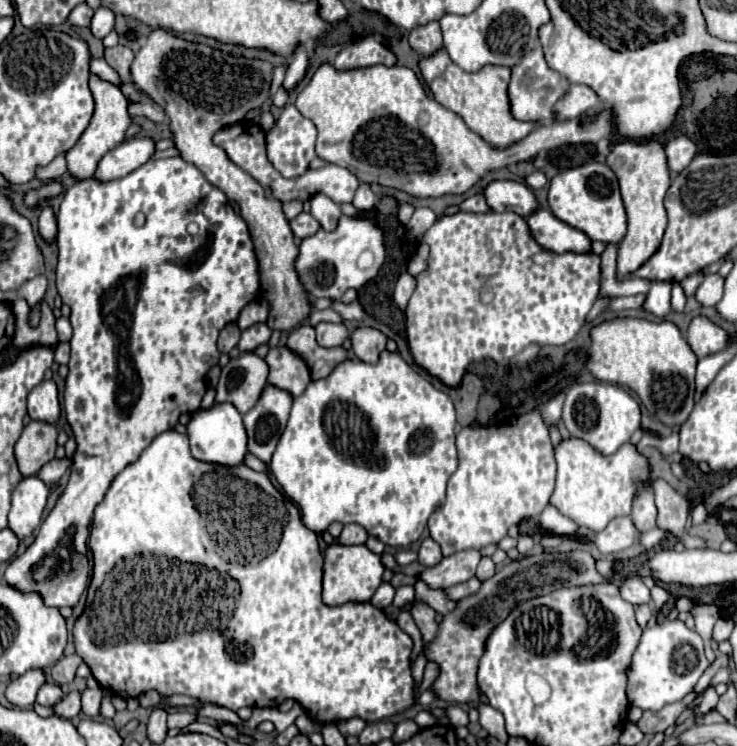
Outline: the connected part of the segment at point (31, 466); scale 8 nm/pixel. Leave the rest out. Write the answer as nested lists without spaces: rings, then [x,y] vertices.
[[[31,420],[23,428],[21,438],[15,444],[15,460],[19,472],[23,476],[37,474],[43,464],[55,458],[55,448],[57,448],[57,428],[47,422]]]

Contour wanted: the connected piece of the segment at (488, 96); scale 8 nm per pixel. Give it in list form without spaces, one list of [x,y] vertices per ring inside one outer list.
[[[439,50],[433,56],[425,56],[419,62],[421,74],[433,92],[435,100],[447,110],[455,112],[469,130],[479,134],[493,148],[509,148],[511,144],[523,140],[527,134],[535,130],[539,122],[521,122],[511,116],[511,104],[507,96],[507,84],[511,78],[511,70],[503,66],[485,66],[475,74],[461,70],[445,50]]]

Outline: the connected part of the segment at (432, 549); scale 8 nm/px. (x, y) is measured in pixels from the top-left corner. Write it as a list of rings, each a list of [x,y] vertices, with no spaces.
[[[425,538],[421,548],[419,548],[419,562],[427,568],[439,564],[439,560],[443,560],[443,554],[441,554],[441,546],[433,540],[433,538]]]

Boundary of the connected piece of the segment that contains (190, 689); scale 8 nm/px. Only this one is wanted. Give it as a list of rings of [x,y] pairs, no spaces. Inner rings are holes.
[[[173,430],[159,434],[133,464],[129,464],[127,468],[123,468],[123,472],[115,476],[103,502],[97,504],[95,508],[89,548],[93,552],[93,576],[87,588],[85,610],[75,620],[75,626],[73,626],[73,644],[77,654],[83,658],[83,662],[89,666],[91,674],[99,682],[99,686],[109,690],[111,694],[117,694],[129,700],[129,698],[139,698],[147,690],[157,690],[161,696],[183,694],[183,696],[197,698],[203,704],[217,704],[233,712],[237,712],[243,706],[275,708],[285,698],[293,698],[307,710],[307,714],[315,722],[321,722],[321,724],[331,724],[331,722],[337,724],[341,720],[349,720],[355,716],[365,722],[377,722],[397,712],[403,712],[413,704],[415,694],[413,694],[413,678],[411,678],[411,666],[409,666],[409,656],[413,650],[411,638],[395,622],[391,622],[383,614],[383,610],[371,606],[369,602],[343,604],[337,608],[325,606],[321,602],[323,552],[319,548],[317,534],[303,524],[299,508],[289,498],[285,498],[263,472],[255,472],[245,464],[221,466],[221,464],[207,464],[207,462],[195,460],[191,456],[189,440],[185,434],[179,434]]]

